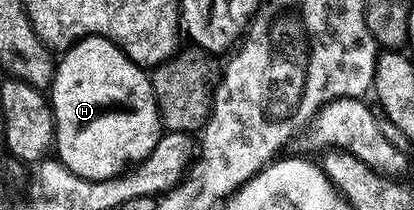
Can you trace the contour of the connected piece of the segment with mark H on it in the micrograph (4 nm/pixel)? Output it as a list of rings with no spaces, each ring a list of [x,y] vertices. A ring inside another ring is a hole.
[[[91,34],[59,55],[50,101],[56,121],[55,157],[83,178],[116,178],[150,156],[162,133],[149,71],[131,62],[108,38]]]

